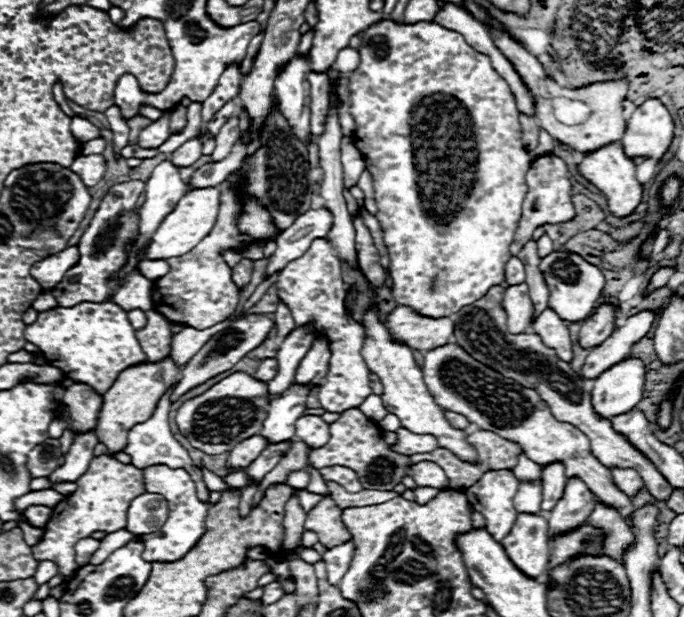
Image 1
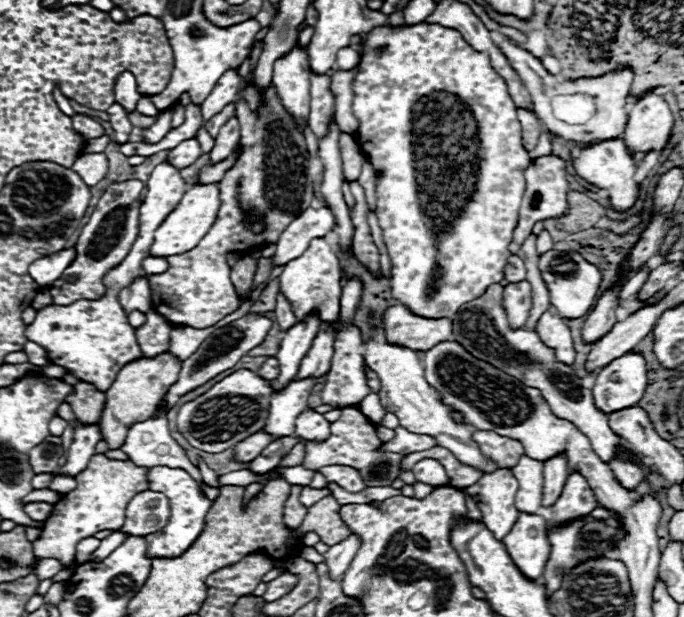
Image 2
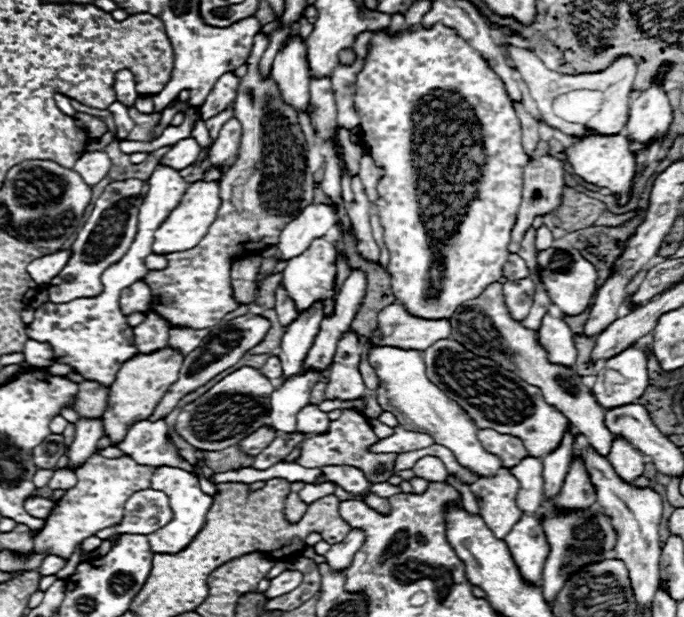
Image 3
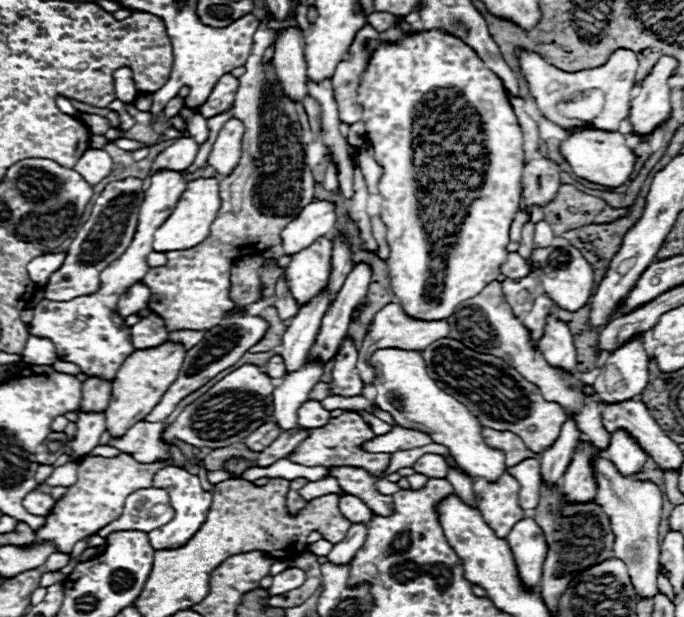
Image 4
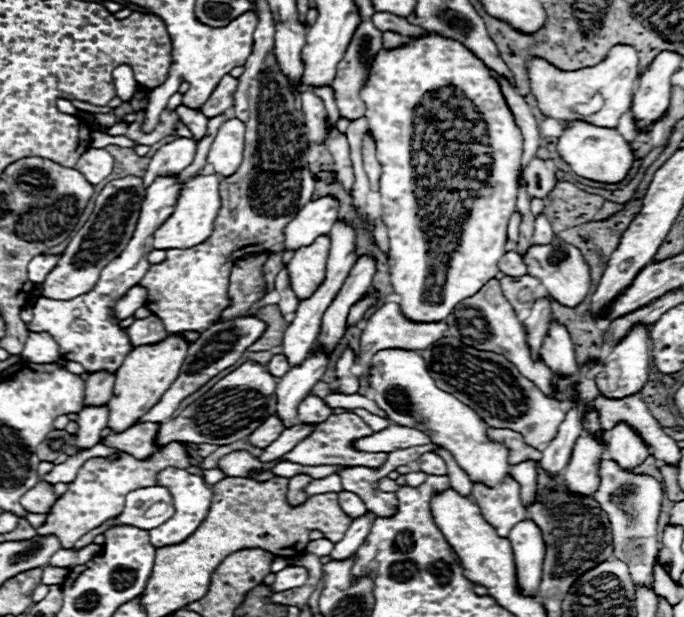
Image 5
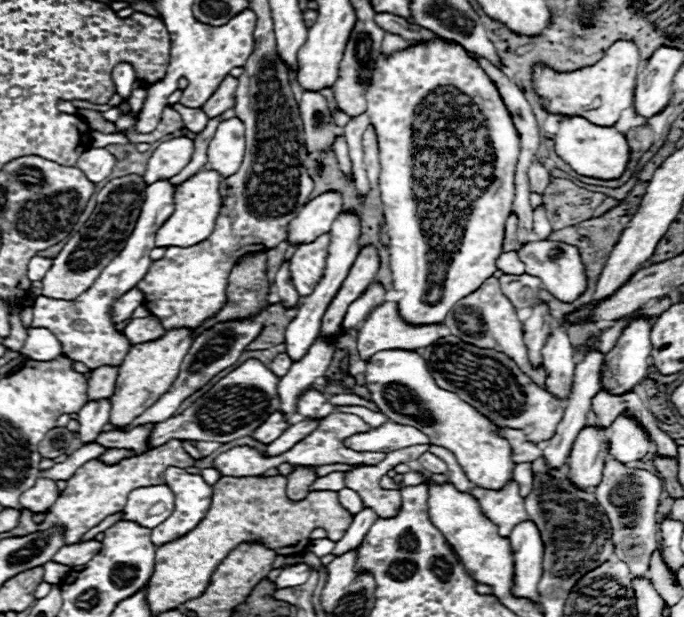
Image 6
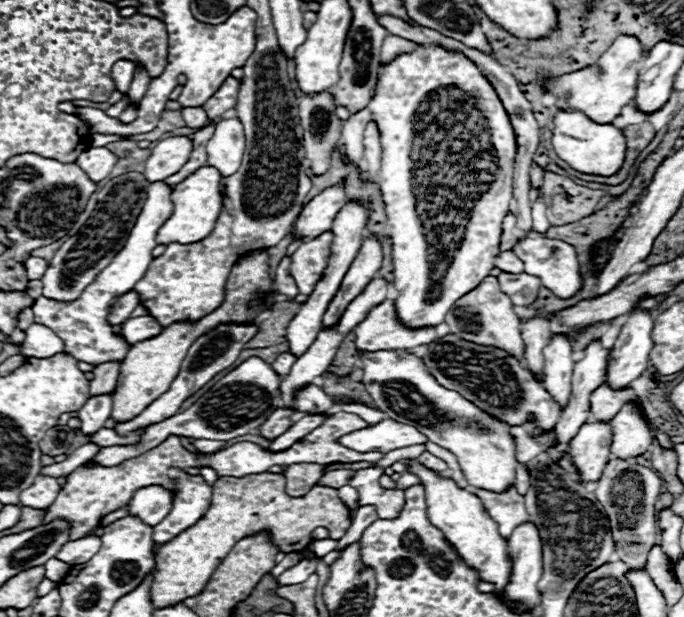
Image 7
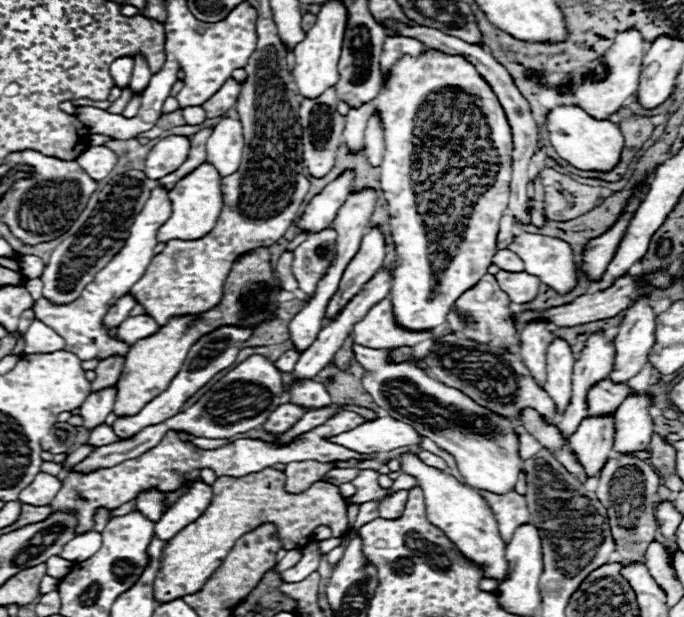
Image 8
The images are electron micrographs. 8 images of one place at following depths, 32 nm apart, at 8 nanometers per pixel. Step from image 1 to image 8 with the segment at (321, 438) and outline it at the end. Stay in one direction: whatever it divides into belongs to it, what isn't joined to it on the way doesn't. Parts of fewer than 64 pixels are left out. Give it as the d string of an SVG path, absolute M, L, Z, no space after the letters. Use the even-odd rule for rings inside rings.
M302 380L302 382L294 382L290 386L290 400L296 404L304 404L308 408L320 408L320 406L328 406L332 404L330 394L326 392L326 386L322 382L316 380Z

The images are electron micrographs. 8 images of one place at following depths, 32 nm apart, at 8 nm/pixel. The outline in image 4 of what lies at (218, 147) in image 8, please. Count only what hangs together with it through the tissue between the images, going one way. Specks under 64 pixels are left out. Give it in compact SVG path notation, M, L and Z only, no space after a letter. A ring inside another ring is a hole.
M236 118L228 120L220 132L216 142L212 144L208 164L220 174L228 176L236 164L240 162L240 152L242 152L242 136L244 136L244 124Z

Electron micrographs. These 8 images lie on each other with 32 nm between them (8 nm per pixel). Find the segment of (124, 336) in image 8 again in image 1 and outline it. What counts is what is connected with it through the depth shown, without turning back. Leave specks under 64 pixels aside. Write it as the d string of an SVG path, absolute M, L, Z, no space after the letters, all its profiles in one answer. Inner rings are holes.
M148 310L146 318L146 326L136 332L136 338L148 360L162 360L170 354L170 324L156 310Z

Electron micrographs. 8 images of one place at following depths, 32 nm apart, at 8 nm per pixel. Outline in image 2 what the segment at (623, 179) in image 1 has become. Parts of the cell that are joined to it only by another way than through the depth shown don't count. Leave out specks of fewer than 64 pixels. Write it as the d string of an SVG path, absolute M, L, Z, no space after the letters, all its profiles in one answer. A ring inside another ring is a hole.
M624 138L618 140L602 140L584 148L578 148L580 156L574 158L572 166L576 170L578 176L582 176L586 182L608 190L610 198L612 198L612 206L616 210L628 210L636 198L638 198L638 186L634 180L634 172L636 172L636 164L634 164L634 156L628 152Z

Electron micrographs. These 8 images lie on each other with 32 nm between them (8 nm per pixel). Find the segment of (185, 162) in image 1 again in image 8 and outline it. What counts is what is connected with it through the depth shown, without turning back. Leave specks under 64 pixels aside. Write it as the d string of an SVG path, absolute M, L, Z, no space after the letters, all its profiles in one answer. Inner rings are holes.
M166 136L156 142L156 146L146 156L144 174L156 180L168 172L174 172L188 156L190 140L186 136Z

